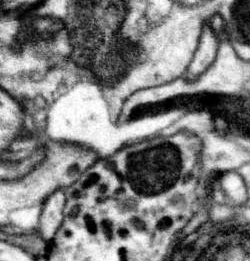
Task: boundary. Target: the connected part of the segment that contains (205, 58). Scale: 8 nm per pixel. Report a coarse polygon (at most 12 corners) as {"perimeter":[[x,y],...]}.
{"perimeter":[[204,27],[186,79],[204,73],[216,59],[218,37]]}

